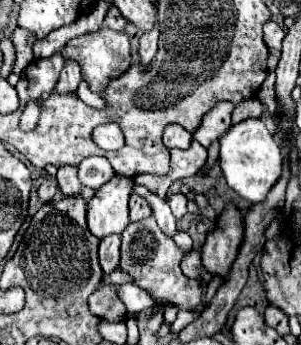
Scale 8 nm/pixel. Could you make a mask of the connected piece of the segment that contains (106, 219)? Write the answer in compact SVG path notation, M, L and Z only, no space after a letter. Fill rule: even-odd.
M112 176L96 196L88 202L88 228L96 238L104 238L110 234L120 234L128 224L128 198L132 194L134 180Z

